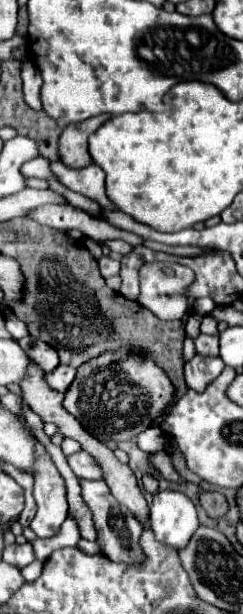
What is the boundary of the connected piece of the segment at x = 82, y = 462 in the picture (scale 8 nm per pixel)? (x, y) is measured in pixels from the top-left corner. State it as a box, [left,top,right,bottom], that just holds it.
[67,451,103,479]

